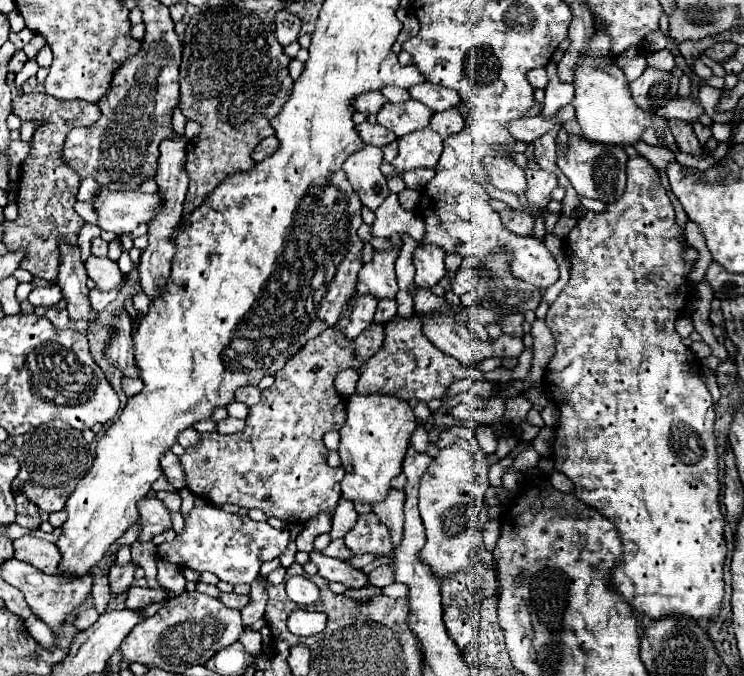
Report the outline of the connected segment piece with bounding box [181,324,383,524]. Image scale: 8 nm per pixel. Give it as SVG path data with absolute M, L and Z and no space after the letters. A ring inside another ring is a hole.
M371 324L355 340L347 340L345 334L327 328L315 340L307 342L301 352L287 360L287 364L275 374L275 384L263 390L263 400L249 408L247 428L237 434L203 434L203 442L197 448L187 448L181 456L183 470L187 474L187 488L195 496L207 498L211 504L235 504L243 508L259 508L267 516L275 516L287 524L305 524L317 518L321 512L331 514L341 498L339 482L345 476L345 468L331 468L327 464L329 450L323 444L323 434L339 430L345 420L345 400L335 392L333 378L345 368L359 368L383 346L383 326Z

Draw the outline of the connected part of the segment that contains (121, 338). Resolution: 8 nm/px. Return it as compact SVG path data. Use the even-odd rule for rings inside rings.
M121 312L119 320L117 320L117 330L113 336L113 342L105 348L107 358L121 368L121 372L125 376L131 378L139 378L139 368L135 364L135 356L133 356L133 336L131 336L131 318L127 312Z

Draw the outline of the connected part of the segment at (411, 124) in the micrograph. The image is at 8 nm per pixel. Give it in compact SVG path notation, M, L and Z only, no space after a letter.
M411 98L407 102L399 102L399 104L393 104L393 102L383 104L377 114L377 122L381 126L393 130L401 138L401 136L429 124L431 114L433 112L425 104Z

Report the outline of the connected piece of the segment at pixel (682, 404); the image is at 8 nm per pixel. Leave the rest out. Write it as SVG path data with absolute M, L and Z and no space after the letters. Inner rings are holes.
M631 156L627 162L627 188L621 200L615 204L607 204L605 212L595 214L587 212L585 218L577 220L577 226L567 236L567 256L571 260L571 278L567 286L561 290L559 298L549 306L547 312L547 326L557 338L557 350L551 362L547 364L547 374L543 380L543 386L549 388L553 402L559 404L559 426L555 428L555 442L553 442L553 460L555 470L565 474L575 484L575 496L591 506L597 508L609 522L615 524L621 544L623 544L623 556L617 562L617 566L611 572L611 586L627 600L627 604L649 616L651 620L661 620L665 616L687 616L693 618L697 624L707 628L721 610L723 600L723 562L727 554L725 538L723 538L723 516L719 510L719 468L717 468L717 444L713 434L715 424L715 408L711 394L701 380L701 364L697 356L681 342L681 336L675 332L675 320L683 312L687 300L689 300L689 288L687 288L687 276L691 272L689 266L681 262L681 248L683 238L681 230L675 224L675 210L671 206L671 200L667 196L667 190L661 184L659 172L643 158L643 156Z

